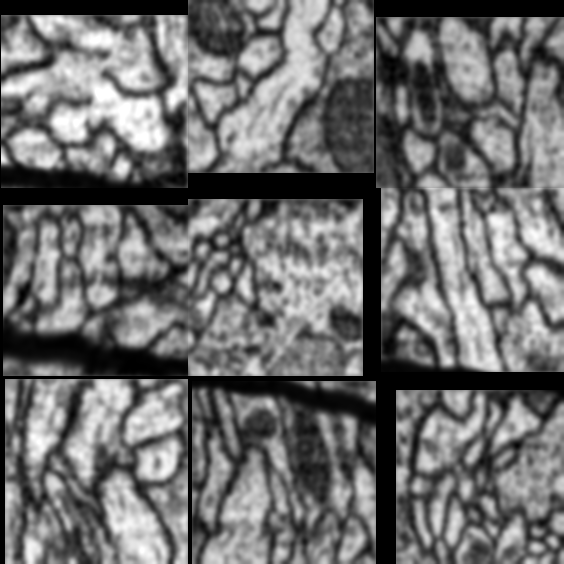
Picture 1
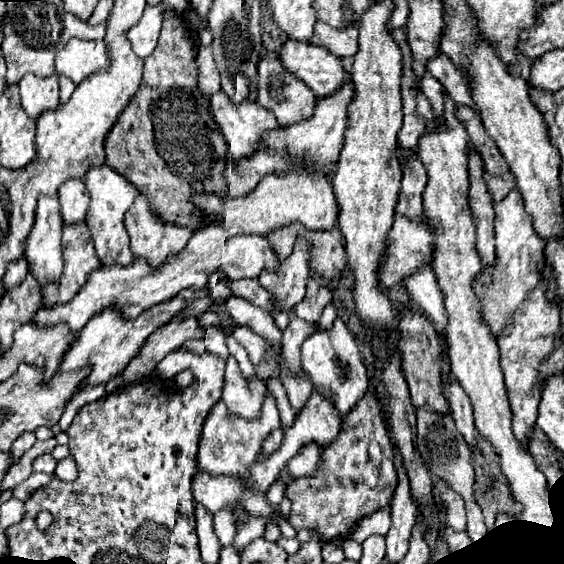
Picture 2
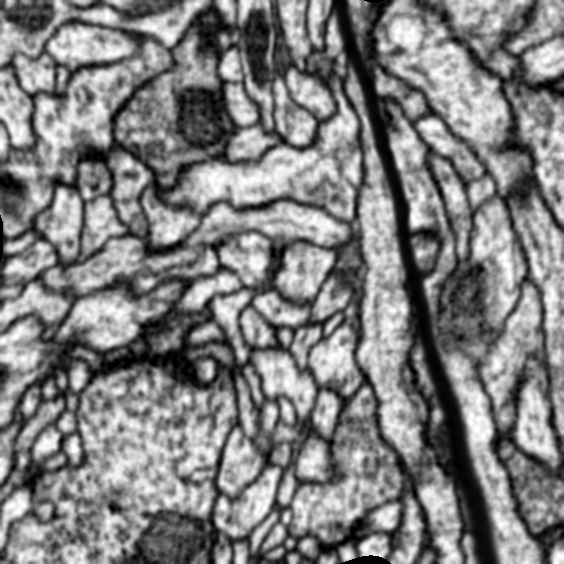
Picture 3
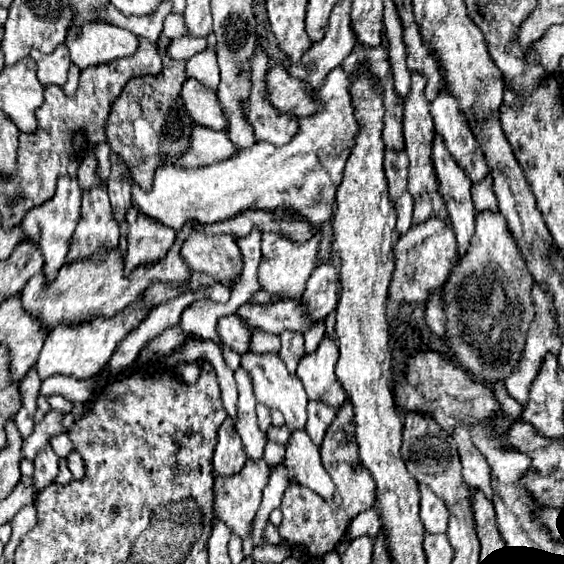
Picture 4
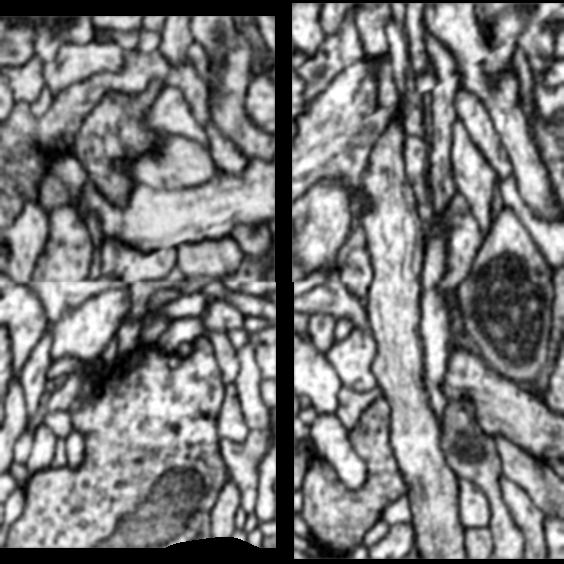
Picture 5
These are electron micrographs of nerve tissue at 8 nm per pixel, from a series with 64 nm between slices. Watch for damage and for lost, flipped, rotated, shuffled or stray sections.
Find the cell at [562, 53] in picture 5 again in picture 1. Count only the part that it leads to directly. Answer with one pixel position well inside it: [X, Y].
[158, 413]

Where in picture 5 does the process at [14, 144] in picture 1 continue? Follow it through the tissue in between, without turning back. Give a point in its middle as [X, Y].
[215, 258]

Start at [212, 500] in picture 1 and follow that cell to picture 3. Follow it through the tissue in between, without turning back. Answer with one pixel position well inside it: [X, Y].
[408, 540]

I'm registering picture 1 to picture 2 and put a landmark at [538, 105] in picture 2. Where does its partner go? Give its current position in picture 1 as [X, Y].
[149, 491]

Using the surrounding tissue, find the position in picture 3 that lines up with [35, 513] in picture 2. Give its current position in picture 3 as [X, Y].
[38, 505]

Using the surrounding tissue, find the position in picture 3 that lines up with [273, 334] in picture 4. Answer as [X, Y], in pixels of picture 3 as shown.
[289, 325]

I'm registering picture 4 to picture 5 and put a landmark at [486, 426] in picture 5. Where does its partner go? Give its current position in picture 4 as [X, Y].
[451, 430]

